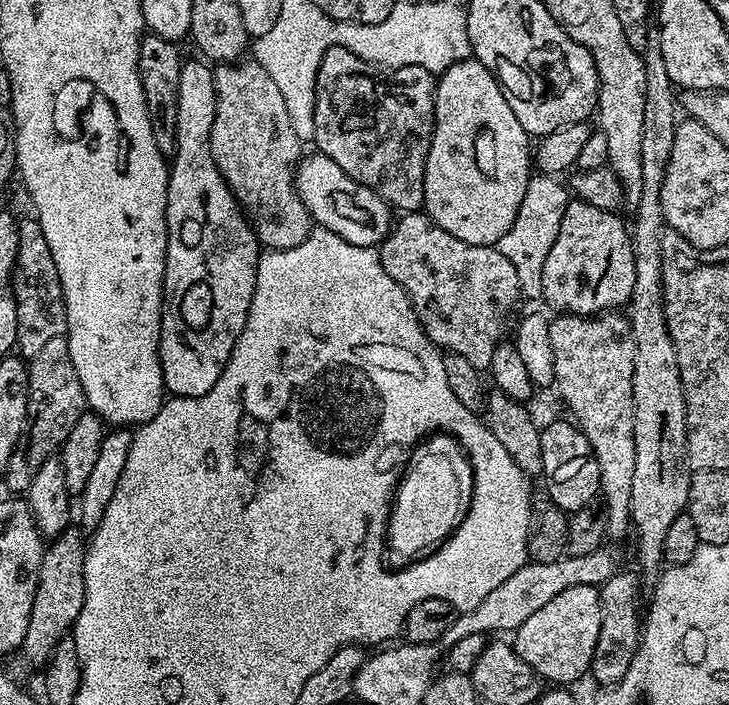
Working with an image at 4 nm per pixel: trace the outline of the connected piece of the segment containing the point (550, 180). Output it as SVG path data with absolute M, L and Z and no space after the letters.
M533 175L522 197L522 206L518 206L518 218L514 218L514 226L502 234L498 245L500 252L510 258L514 270L518 270L520 295L527 299L529 296L539 301L542 297L542 266L546 266L546 254L550 254L550 246L554 246L554 238L558 238L562 214L566 214L570 199L569 189L558 181L555 175Z

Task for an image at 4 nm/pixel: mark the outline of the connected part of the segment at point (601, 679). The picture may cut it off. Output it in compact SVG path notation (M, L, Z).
M617 570L608 581L599 585L602 626L598 630L598 646L594 646L590 676L591 679L596 679L597 685L600 686L617 684L626 674L626 670L630 670L630 662L634 662L634 654L640 649L642 635L640 588L642 589L642 580L635 571L632 572Z

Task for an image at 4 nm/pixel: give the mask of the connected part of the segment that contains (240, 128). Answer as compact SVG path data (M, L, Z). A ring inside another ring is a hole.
M255 58L217 63L212 74L212 85L216 91L216 103L211 113L214 126L210 130L210 150L214 154L214 162L222 178L232 189L237 204L256 231L256 239L265 249L296 246L312 231L314 221L296 192L294 169L302 156L302 137L294 134L294 126L286 110L286 98L282 98L282 90L278 90L274 78L266 74L266 70Z

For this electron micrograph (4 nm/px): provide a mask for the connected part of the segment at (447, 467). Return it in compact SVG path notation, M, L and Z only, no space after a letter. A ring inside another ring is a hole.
M436 434L425 439L412 453L406 472L412 475L412 552L413 557L420 558L443 544L464 521L464 515L472 505L472 463L453 436Z

